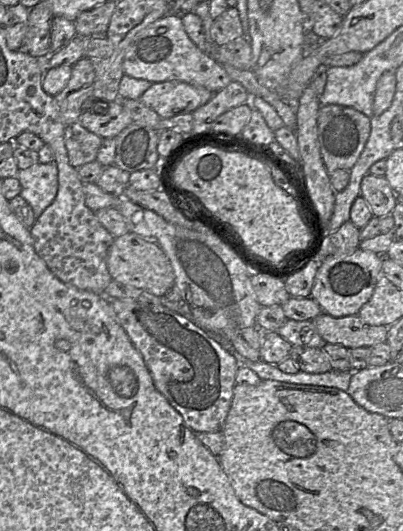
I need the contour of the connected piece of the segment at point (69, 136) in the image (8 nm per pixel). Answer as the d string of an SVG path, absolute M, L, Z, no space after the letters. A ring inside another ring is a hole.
M78 121L66 126L64 143L71 165L79 168L96 160L102 139L87 130Z

